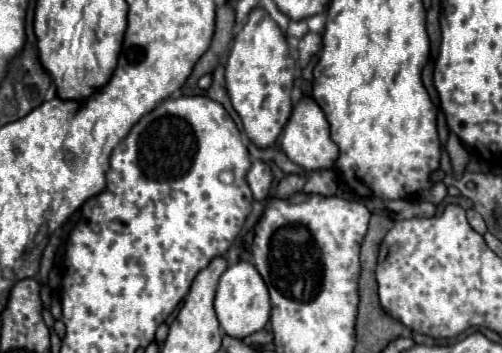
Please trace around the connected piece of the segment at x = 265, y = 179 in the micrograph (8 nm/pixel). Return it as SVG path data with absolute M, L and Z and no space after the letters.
M254 162L252 168L248 170L248 186L254 194L254 200L262 202L266 200L268 192L270 192L270 186L272 186L272 172L270 172L270 166L264 164L264 162Z

